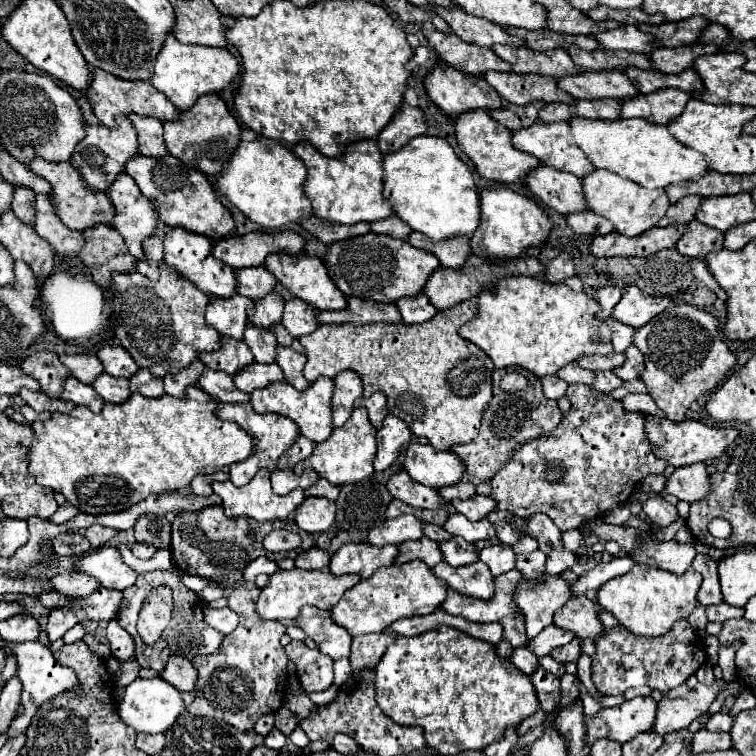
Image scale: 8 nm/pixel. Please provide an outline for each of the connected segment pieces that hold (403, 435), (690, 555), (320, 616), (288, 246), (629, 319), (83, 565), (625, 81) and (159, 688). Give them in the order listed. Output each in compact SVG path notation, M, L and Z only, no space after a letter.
M388 414L386 420L382 422L382 428L376 432L376 442L378 442L378 452L374 458L374 468L376 470L386 470L390 468L400 452L410 444L414 438L412 430L404 420Z
M674 540L670 542L646 542L642 544L638 550L634 550L630 554L636 562L640 564L648 564L660 570L668 570L674 574L684 574L686 570L690 570L692 560L696 558L696 550L694 544L678 544Z
M312 606L302 608L296 624L306 632L306 636L310 636L316 642L322 654L328 654L334 660L334 672L336 672L334 684L342 686L346 678L352 674L348 660L352 636L348 634L348 630L336 624L328 610L320 610Z
M292 230L264 234L264 232L250 232L246 236L232 236L222 238L214 244L212 254L222 260L224 264L238 268L248 266L262 266L266 256L270 254L302 254L306 246L306 238Z
M628 286L622 300L616 304L612 316L620 320L622 324L640 328L646 322L650 322L654 316L658 316L666 306L672 302L668 296L650 296L644 294L638 286Z
M116 546L98 548L80 558L78 570L100 580L102 586L114 590L126 590L136 584L138 572L132 570L124 560Z
M620 70L580 72L576 76L560 78L558 86L564 92L572 94L576 100L602 100L602 98L628 100L638 96L638 88Z
M136 678L132 684L126 686L124 690L124 698L118 704L118 714L122 718L122 722L130 728L134 728L136 732L142 734L160 734L166 732L168 728L172 728L172 724L176 722L176 718L184 712L184 700L182 694L176 692L176 688L172 688L172 684L168 684L162 678Z

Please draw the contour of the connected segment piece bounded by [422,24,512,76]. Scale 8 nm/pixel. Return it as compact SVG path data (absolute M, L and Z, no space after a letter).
M424 24L422 32L426 36L426 40L430 42L430 46L438 52L438 56L450 64L452 68L466 72L466 74L484 74L488 70L496 70L496 72L512 72L510 64L500 60L500 56L496 56L490 48L480 48L474 44L464 44L464 40L460 40L454 34L444 34L438 32L434 28L434 24Z

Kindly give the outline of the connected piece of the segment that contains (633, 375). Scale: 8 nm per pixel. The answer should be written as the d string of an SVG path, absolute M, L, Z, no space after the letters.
M630 346L624 354L626 354L624 366L622 366L622 368L616 368L614 372L616 372L624 382L640 378L642 370L644 370L644 358L642 358L642 354L640 354L638 348L634 348L634 346Z

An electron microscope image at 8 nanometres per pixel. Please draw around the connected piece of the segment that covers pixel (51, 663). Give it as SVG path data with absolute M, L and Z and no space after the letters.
M34 640L34 642L24 642L24 644L6 644L4 650L6 650L6 652L12 650L12 652L16 652L16 656L18 656L18 672L16 672L16 676L22 680L22 704L24 704L24 708L26 708L24 714L22 714L22 716L16 716L16 720L12 720L12 724L10 724L10 728L8 728L6 736L8 736L8 740L10 740L12 736L20 736L20 732L24 732L24 730L28 728L32 716L36 714L36 710L38 710L44 702L52 700L54 696L58 696L58 694L62 694L62 692L66 692L66 690L72 690L72 692L80 694L82 688L80 688L80 682L78 682L76 672L72 672L68 666L58 664L58 660L56 660L54 654L50 652L50 648L44 646L44 644L40 644L40 642L36 642L36 640Z

